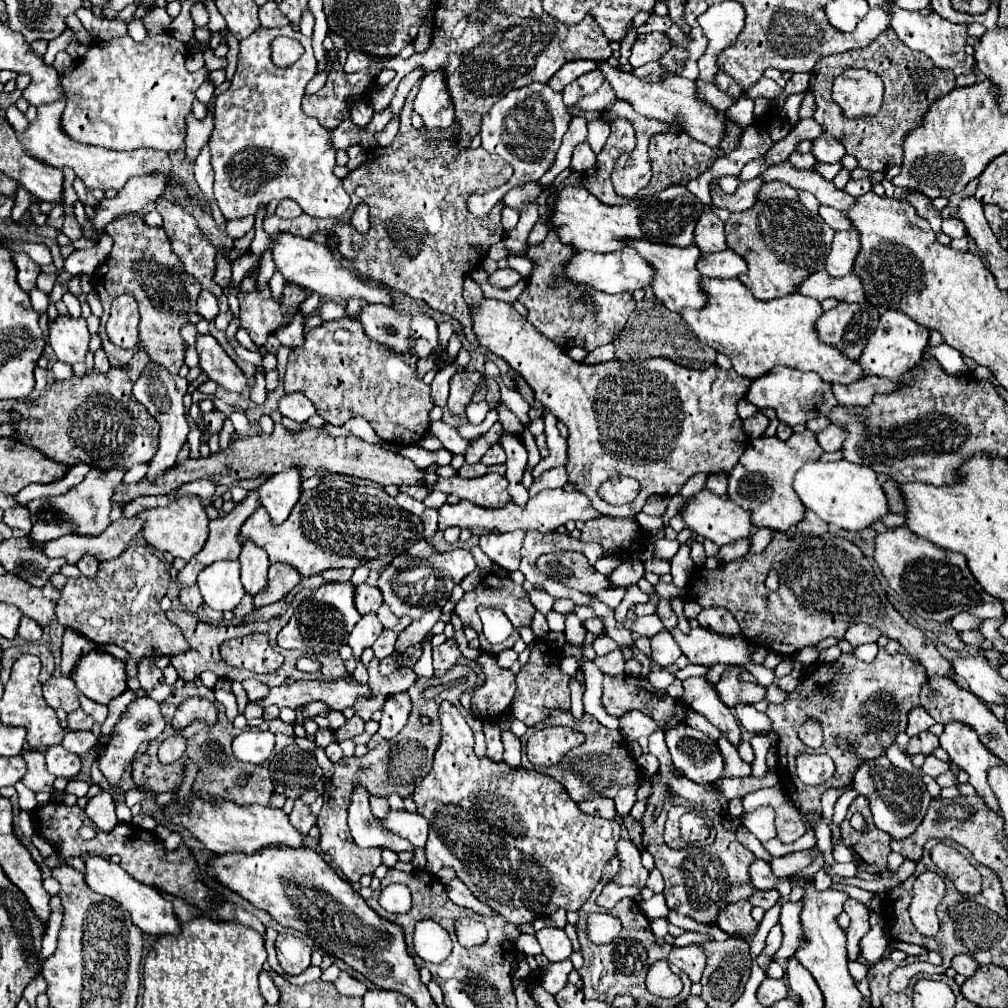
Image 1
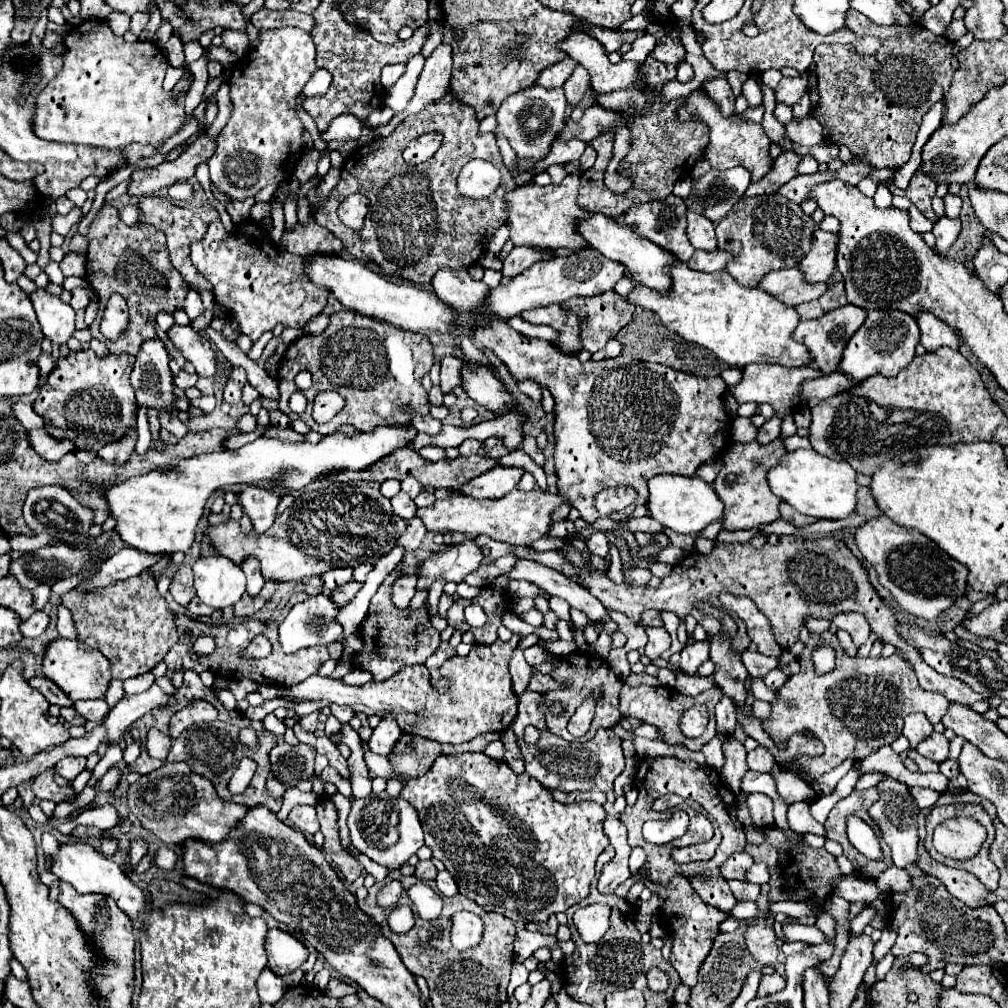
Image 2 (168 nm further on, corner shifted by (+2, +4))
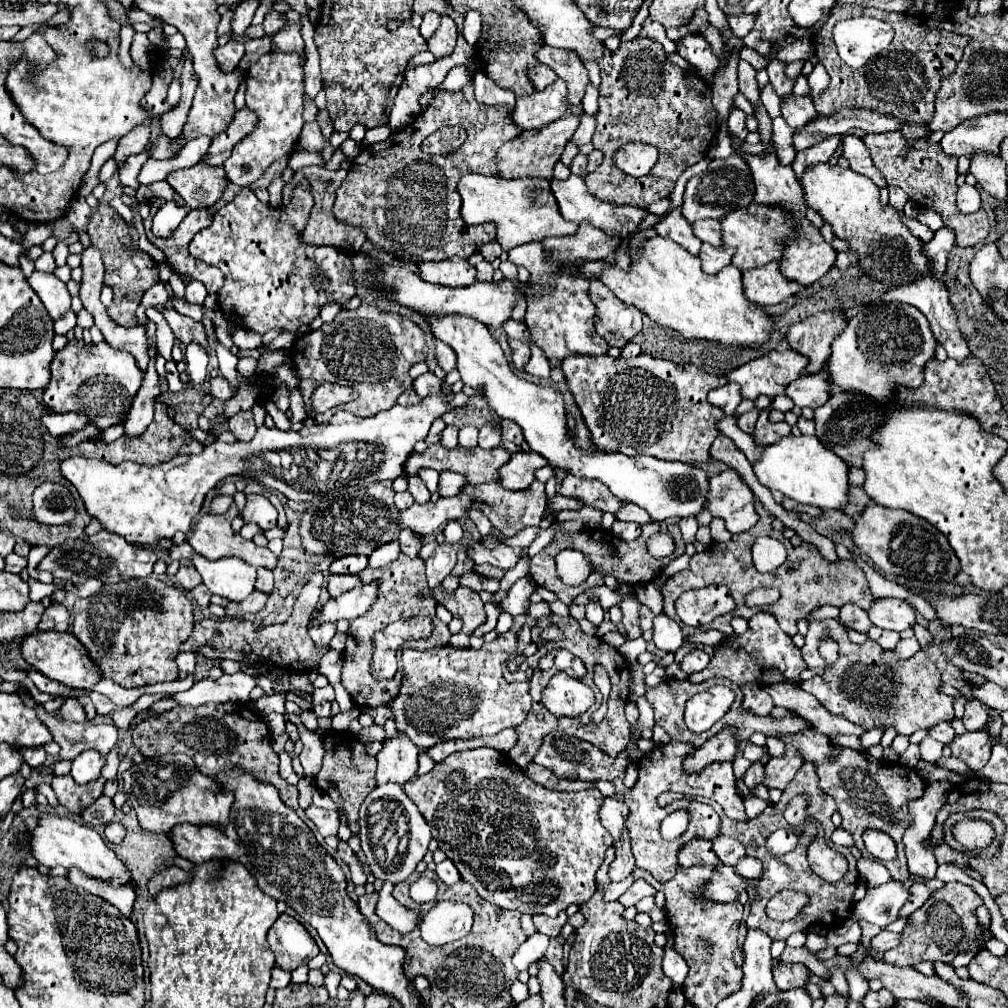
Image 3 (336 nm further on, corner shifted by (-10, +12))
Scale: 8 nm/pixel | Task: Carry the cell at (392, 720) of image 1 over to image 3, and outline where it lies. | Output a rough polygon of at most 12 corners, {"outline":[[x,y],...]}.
{"outline":[[403,732],[377,754],[377,784],[405,784],[419,748]]}

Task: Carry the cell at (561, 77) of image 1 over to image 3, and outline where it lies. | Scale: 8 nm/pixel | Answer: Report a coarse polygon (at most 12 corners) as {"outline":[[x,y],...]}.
{"outline":[[537,64],[529,70],[535,90],[547,88],[559,76],[549,66]]}

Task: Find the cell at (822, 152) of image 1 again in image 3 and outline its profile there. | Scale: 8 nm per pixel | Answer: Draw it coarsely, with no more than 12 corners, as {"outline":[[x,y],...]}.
{"outline":[[785,96],[781,116],[791,128],[815,122],[809,96]]}

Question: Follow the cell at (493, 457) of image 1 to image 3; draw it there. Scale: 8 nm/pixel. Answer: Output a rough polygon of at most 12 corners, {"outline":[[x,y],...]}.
{"outline":[[503,420],[501,446],[527,452],[529,446],[515,422]]}

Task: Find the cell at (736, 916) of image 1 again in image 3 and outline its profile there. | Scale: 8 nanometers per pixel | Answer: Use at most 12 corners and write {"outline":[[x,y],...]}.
{"outline":[[693,840],[679,852],[679,864],[721,866],[711,842]]}

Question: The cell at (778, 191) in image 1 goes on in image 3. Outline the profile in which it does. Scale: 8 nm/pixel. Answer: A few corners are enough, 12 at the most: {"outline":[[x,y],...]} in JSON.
{"outline":[[899,132],[863,142],[887,186],[933,208],[959,246],[989,232],[985,212],[955,206],[957,158]]}

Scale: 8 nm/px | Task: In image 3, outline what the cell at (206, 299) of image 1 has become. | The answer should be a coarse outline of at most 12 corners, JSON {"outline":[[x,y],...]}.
{"outline":[[191,280],[187,284],[187,302],[203,304],[205,286]]}

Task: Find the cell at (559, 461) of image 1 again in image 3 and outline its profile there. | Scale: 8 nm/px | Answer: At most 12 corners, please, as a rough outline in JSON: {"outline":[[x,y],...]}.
{"outline":[[509,338],[515,368],[525,372],[531,358],[529,346]]}

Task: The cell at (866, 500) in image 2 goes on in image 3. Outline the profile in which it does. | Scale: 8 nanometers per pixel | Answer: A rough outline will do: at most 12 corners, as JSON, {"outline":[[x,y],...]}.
{"outline":[[863,486],[849,490],[849,504],[843,512],[853,518],[871,504]]}

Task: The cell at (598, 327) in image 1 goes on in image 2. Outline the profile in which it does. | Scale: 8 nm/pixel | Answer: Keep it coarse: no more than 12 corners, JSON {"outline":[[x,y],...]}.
{"outline":[[615,291],[571,298],[591,354],[631,320],[635,306]]}

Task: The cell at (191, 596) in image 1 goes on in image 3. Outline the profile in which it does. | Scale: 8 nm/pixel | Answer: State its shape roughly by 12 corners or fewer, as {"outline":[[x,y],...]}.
{"outline":[[181,560],[175,580],[185,592],[201,584],[191,560]]}

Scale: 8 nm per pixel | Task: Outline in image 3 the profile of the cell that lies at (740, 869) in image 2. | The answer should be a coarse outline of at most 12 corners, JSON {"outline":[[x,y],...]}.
{"outline":[[717,836],[713,850],[723,864],[745,858],[739,840]]}

